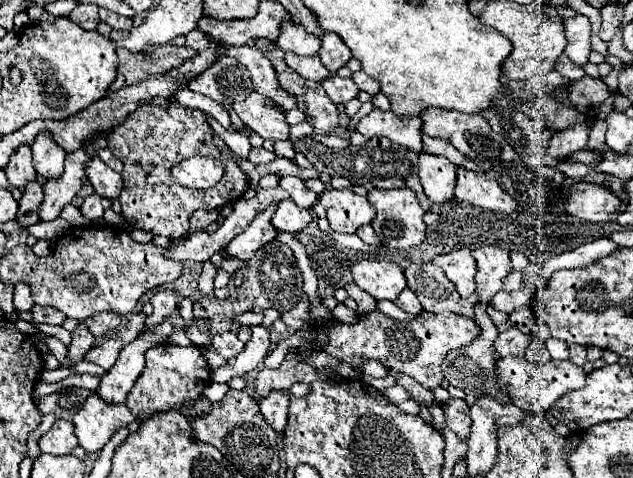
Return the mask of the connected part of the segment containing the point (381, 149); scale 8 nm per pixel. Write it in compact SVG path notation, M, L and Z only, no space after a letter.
M301 137L299 141L295 141L295 151L301 151L307 155L307 159L313 163L313 167L321 173L327 173L331 177L345 177L349 179L351 183L355 185L369 185L371 187L409 187L417 193L421 205L427 209L427 211L435 211L435 213L445 213L455 201L451 201L449 205L431 205L425 197L423 197L423 191L421 191L421 185L419 185L419 177L417 177L417 153L413 153L411 149L407 147L401 147L401 145L395 145L391 141L387 141L385 137L375 137L375 139L369 139L365 145L361 147L355 147L355 145L349 145L345 149L329 149L325 147L323 143L311 139L311 137Z

